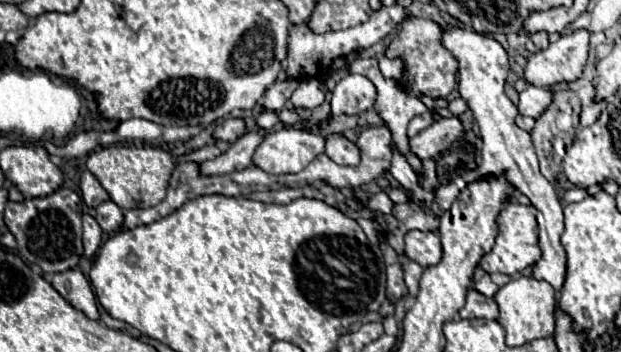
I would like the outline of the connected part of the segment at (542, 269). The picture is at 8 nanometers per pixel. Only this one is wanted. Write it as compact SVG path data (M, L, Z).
M445 28L443 32L443 46L451 50L459 62L459 92L467 100L479 128L481 128L481 164L473 172L460 173L454 180L456 186L463 190L465 184L479 180L489 174L507 174L507 180L511 186L519 192L523 192L531 204L539 210L539 246L541 246L541 260L533 266L533 276L537 280L549 282L555 292L561 292L565 276L567 276L567 254L561 246L561 234L563 234L563 210L557 200L555 188L541 176L539 162L535 154L535 146L531 142L531 134L521 130L515 124L515 118L519 116L517 106L505 96L505 80L509 74L509 56L505 48L483 34L461 30L461 28Z

